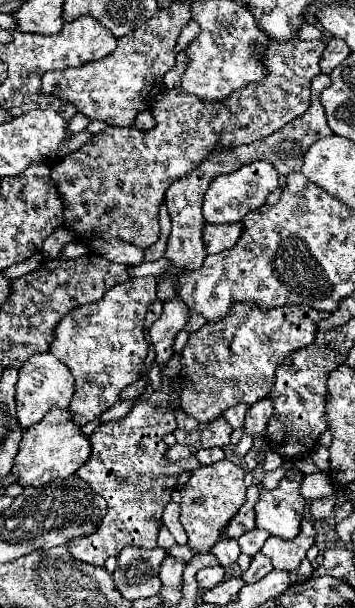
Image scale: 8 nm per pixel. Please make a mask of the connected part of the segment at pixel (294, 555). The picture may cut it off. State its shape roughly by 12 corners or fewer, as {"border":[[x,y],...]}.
{"border":[[310,520],[294,540],[270,536],[261,552],[274,569],[292,572],[314,544]]}

